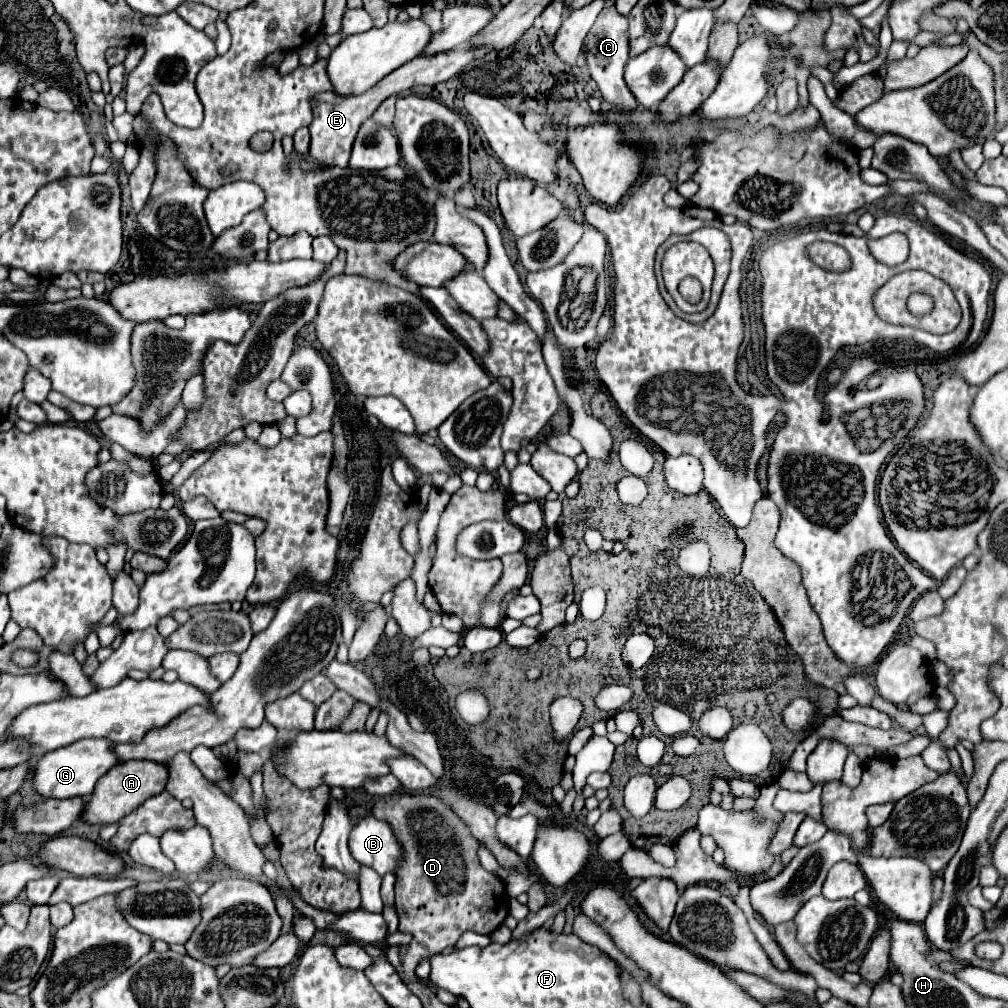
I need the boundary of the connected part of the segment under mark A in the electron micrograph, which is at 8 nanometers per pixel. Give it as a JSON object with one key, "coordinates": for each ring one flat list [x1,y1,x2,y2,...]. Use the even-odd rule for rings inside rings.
{"coordinates":[[149,760,121,762,121,764,117,764,117,768,113,768,113,772,107,772,101,778,101,784,97,784,93,796,89,798,89,802,85,806,83,822,89,822,89,824,119,822,125,814,131,814,147,798,161,794,165,790,167,780,169,780,169,768,165,764,149,762]]}

